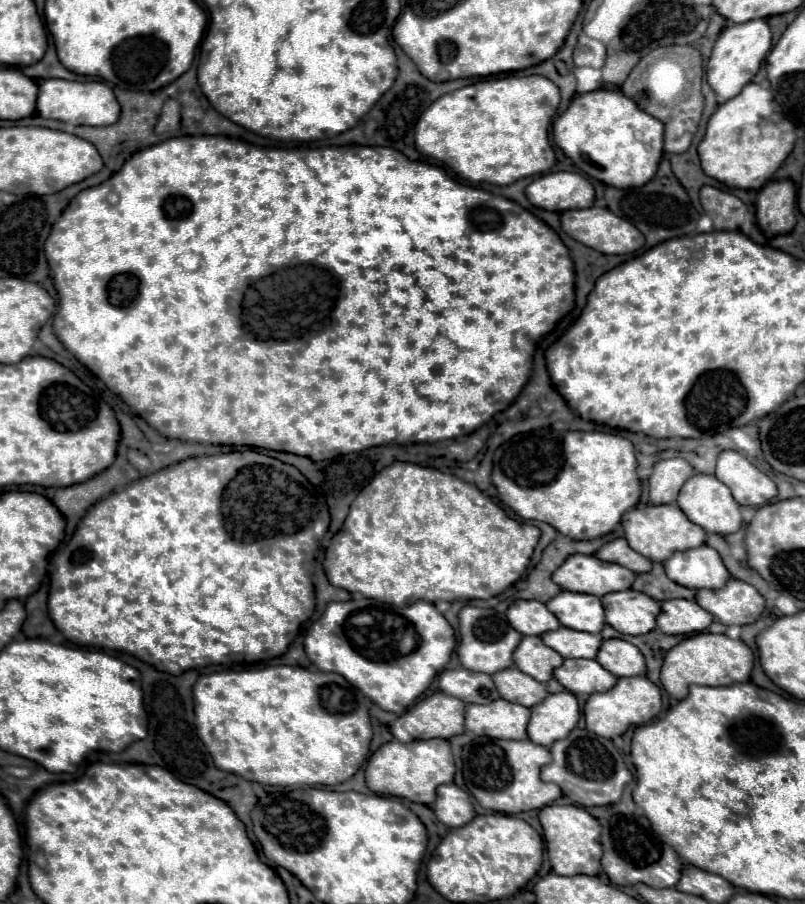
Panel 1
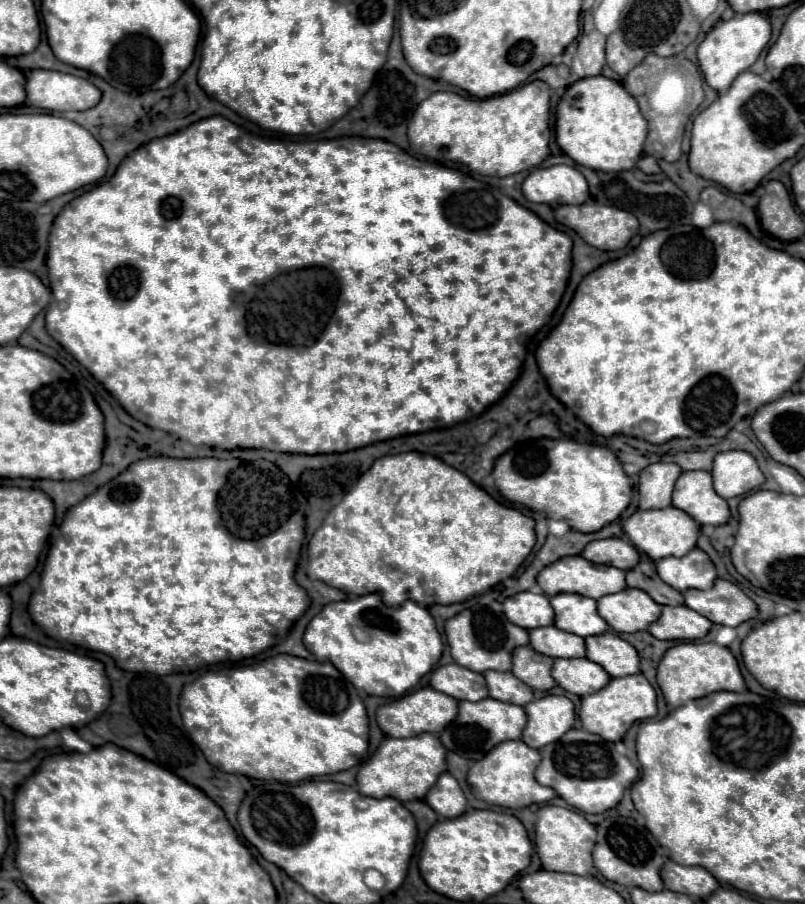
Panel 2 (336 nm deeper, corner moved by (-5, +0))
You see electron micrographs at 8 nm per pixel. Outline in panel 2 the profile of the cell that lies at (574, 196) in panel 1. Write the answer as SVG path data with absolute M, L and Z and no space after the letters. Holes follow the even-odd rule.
M566 164L532 170L522 184L522 192L526 200L550 206L584 204L590 198L582 172Z

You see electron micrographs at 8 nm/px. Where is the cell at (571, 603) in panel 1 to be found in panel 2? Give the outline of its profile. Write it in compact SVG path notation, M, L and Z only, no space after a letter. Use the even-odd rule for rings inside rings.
M556 594L550 598L550 604L556 612L554 626L564 632L586 638L592 634L604 634L608 628L596 610L596 600L592 598L580 594Z

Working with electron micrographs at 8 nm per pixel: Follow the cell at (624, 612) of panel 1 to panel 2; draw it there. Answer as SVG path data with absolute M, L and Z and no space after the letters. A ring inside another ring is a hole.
M626 588L622 592L608 594L608 596L602 596L598 600L598 614L612 626L614 632L640 632L640 630L646 630L652 622L658 620L660 612L662 612L662 606L658 606L644 590L638 590L638 588Z

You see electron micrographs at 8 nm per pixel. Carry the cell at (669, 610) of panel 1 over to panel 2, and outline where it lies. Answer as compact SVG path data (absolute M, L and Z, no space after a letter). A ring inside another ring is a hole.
M664 606L658 622L648 632L658 640L700 640L708 634L712 622L688 606Z

